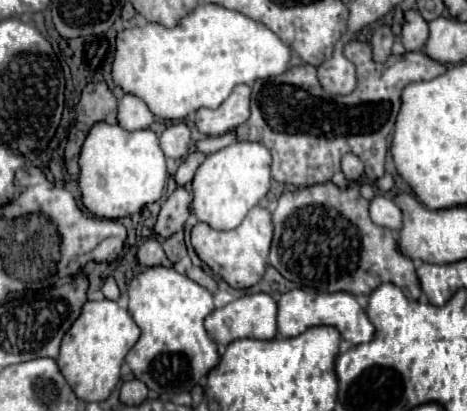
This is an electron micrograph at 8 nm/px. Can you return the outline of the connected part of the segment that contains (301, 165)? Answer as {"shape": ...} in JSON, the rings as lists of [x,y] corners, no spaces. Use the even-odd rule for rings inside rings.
{"shape":[[[349,41],[347,43],[347,59],[357,67],[357,89],[351,95],[329,95],[321,89],[317,71],[313,65],[295,65],[287,73],[279,77],[269,77],[263,81],[255,81],[251,93],[251,117],[239,125],[233,133],[237,141],[257,141],[263,143],[271,155],[271,177],[285,185],[303,185],[309,187],[313,183],[325,183],[331,179],[333,173],[341,171],[339,161],[345,153],[357,155],[363,165],[365,173],[371,181],[379,179],[385,173],[385,153],[387,153],[387,137],[395,127],[395,117],[401,107],[401,91],[405,85],[413,81],[429,81],[445,71],[445,65],[431,61],[423,51],[417,53],[403,53],[391,65],[379,65],[371,57],[371,47],[363,41]]]}

